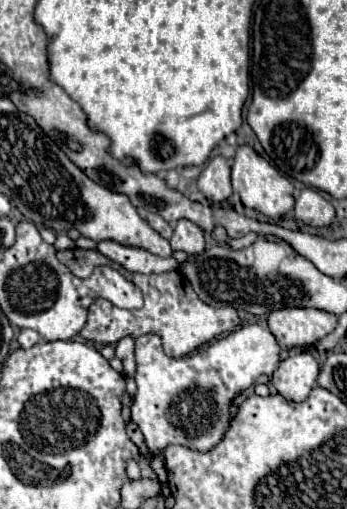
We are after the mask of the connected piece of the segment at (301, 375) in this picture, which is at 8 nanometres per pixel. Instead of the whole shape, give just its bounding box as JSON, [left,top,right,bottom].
[271,351,319,401]

